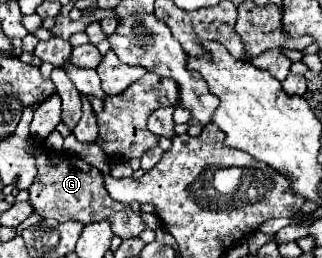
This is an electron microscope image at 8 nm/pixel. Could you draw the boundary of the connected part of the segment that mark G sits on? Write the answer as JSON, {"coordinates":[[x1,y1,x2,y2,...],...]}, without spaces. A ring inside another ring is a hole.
{"coordinates":[[31,140,31,150,37,158,37,176,35,182,29,188,29,202,37,214,41,214,45,220,57,220,57,222,101,222,107,220,113,226,113,234,119,238,135,238,145,230,145,222,141,220,141,212,133,212,131,206,115,202,105,186,103,186,103,176,97,168,89,166,83,158,71,156,71,154,59,154,55,156,51,150,45,146,37,144]]}

